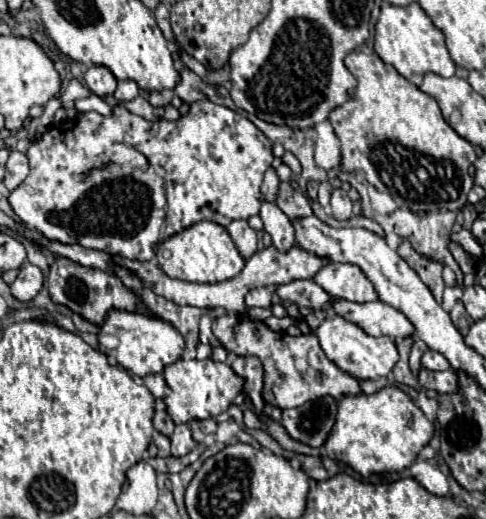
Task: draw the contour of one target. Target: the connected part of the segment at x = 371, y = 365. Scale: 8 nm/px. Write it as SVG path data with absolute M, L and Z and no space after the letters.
M340 315L324 319L322 325L314 333L316 333L316 337L320 341L320 347L326 353L326 357L332 363L336 363L342 371L350 373L352 377L356 377L360 381L386 377L398 361L398 351L396 351L396 345L394 345L392 337L378 337L378 339L370 337L358 325L346 321Z

